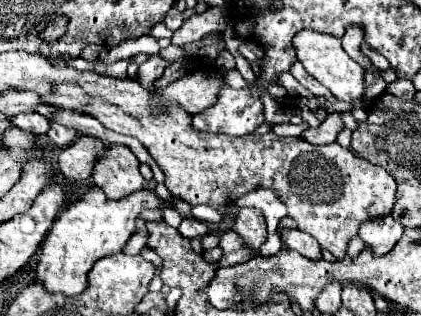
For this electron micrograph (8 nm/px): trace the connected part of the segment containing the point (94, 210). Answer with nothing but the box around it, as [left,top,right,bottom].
[36,185,170,295]

